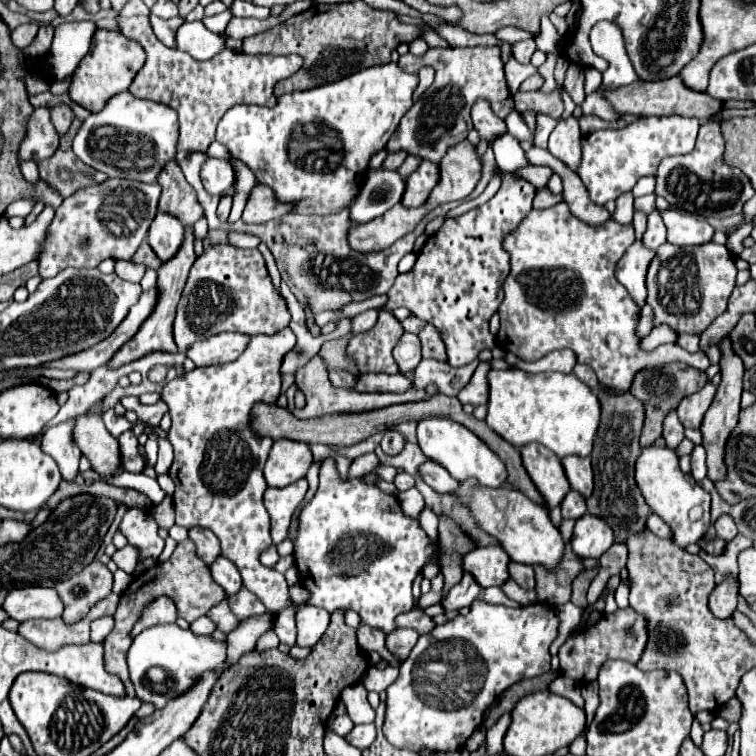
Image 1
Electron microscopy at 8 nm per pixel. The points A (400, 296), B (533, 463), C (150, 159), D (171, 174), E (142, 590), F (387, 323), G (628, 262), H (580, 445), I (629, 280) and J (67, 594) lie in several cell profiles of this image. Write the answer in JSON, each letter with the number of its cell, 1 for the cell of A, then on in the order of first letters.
{"A":1,"B":2,"C":3,"D":4,"E":5,"F":6,"G":7,"H":8,"I":7,"J":9}

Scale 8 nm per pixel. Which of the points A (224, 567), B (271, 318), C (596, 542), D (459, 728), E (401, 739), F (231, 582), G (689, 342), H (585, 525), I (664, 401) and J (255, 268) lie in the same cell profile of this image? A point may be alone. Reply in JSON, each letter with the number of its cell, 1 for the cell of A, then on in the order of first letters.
{"A":1,"B":2,"C":3,"D":4,"E":4,"F":1,"G":5,"H":3,"I":6,"J":2}

